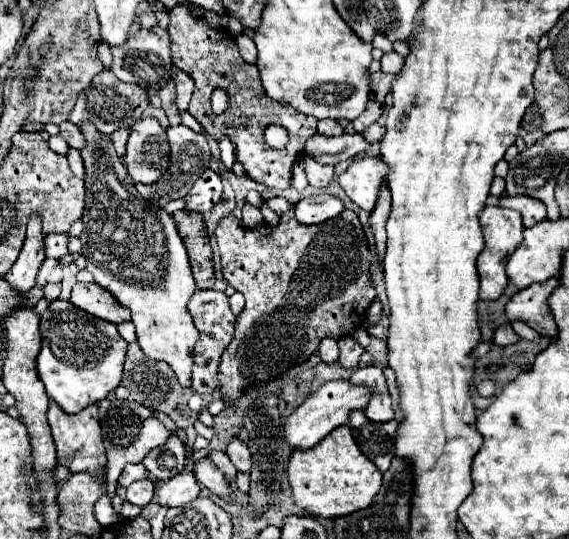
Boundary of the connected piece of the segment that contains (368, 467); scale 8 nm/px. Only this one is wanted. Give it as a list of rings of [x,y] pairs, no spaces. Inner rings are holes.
[[[347,425],[333,429],[319,445],[311,447],[311,451],[293,451],[289,459],[289,483],[295,503],[307,515],[315,517],[335,519],[365,509],[379,493],[381,479],[381,471],[361,453]]]

